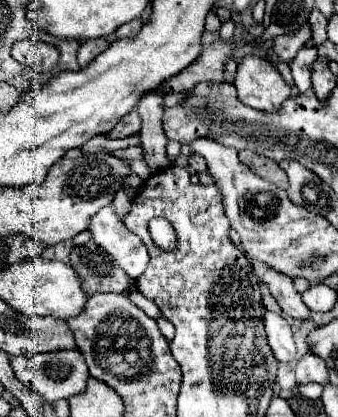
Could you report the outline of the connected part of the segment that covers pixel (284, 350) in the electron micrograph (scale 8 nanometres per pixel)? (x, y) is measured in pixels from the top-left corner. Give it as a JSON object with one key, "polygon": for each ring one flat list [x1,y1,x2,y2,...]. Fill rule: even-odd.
{"polygon":[[264,313,264,327,266,327,266,337,268,337,268,345,272,347,272,353,278,361,292,361,294,359,294,351,296,351,296,343,292,337,292,329,288,325,288,321,278,315,278,313]]}

